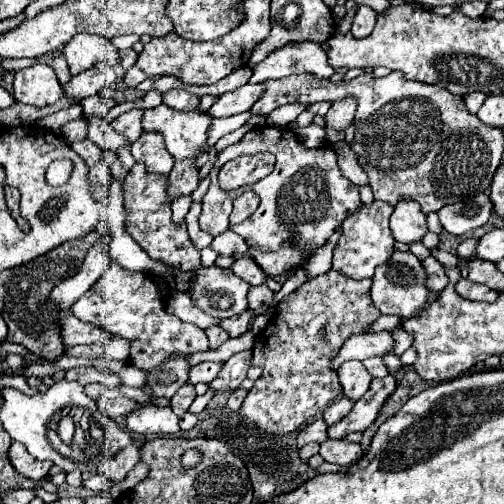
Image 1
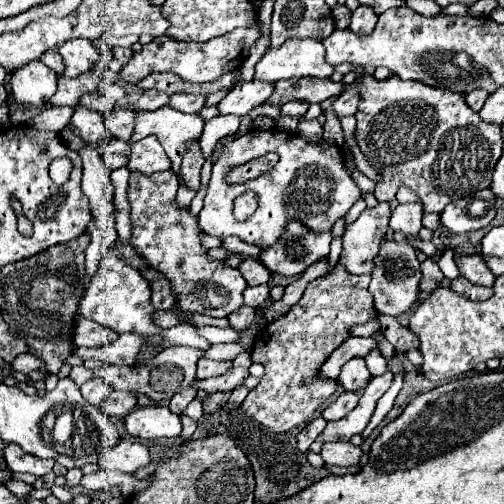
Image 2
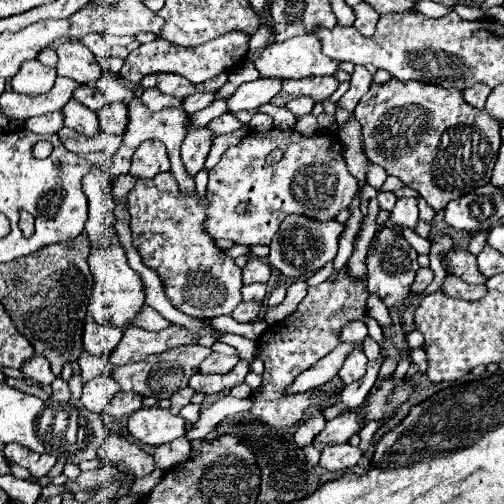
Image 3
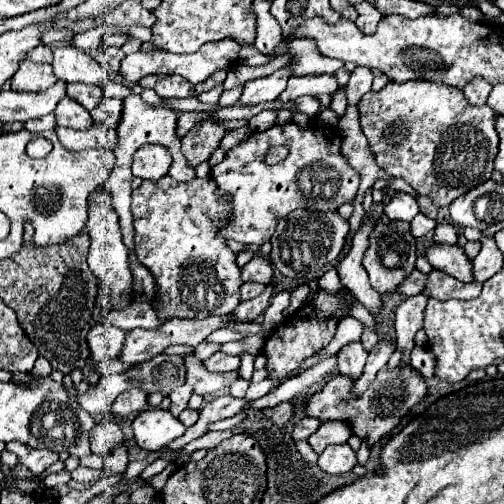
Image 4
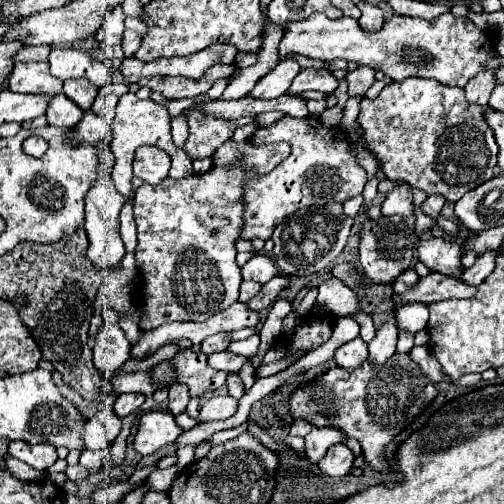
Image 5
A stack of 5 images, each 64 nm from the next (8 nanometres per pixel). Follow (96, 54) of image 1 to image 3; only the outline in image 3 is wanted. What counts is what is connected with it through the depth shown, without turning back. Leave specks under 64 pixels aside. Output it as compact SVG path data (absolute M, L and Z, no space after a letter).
M78 40L60 44L56 48L56 54L58 54L58 64L56 64L58 76L66 76L78 84L88 84L88 86L94 86L100 80L102 76L100 64L96 62L94 54Z

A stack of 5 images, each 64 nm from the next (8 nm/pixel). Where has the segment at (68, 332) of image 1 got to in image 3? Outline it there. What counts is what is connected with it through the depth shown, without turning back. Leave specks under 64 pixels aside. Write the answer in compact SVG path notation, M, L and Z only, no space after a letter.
M88 320L82 340L84 340L84 348L92 356L102 356L104 358L122 340L122 330L120 328L112 328L110 324L96 324L94 320Z

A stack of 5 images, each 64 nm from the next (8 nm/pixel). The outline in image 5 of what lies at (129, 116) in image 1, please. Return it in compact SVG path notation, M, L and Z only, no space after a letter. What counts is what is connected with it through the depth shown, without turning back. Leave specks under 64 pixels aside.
M104 86L104 88L100 88L100 94L98 94L98 98L94 100L92 110L94 110L96 114L104 116L104 118L112 118L116 104L118 104L118 96L114 96L114 94Z

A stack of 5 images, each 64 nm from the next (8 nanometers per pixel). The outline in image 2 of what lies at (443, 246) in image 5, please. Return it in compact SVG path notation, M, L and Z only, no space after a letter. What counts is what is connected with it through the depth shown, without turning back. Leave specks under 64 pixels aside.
M472 254L472 256L458 256L456 266L460 270L460 276L470 280L472 284L480 284L480 286L492 288L496 276L488 270L488 266L484 264L484 260L480 256L476 256L476 254Z

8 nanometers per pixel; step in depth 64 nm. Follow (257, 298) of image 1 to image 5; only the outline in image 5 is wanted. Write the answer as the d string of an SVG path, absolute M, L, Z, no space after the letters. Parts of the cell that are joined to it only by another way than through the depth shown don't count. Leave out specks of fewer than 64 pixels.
M242 282L242 286L240 286L240 302L248 302L248 300L252 300L258 292L260 292L260 284L256 284L256 282Z

